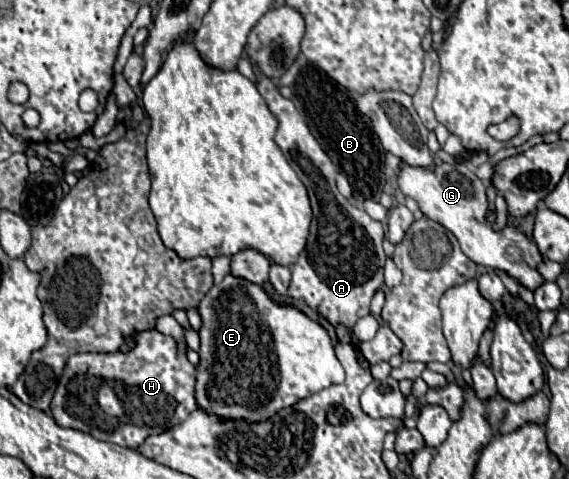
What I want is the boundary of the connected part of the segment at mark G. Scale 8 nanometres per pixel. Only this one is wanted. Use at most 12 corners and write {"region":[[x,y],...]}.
{"region":[[402,164],[398,186],[458,238],[472,262],[534,292],[538,246],[488,220],[486,186],[466,164]]}

